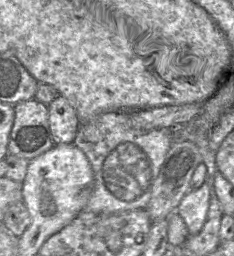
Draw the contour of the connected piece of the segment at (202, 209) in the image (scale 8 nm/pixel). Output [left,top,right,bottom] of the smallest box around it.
[175,174,212,237]

